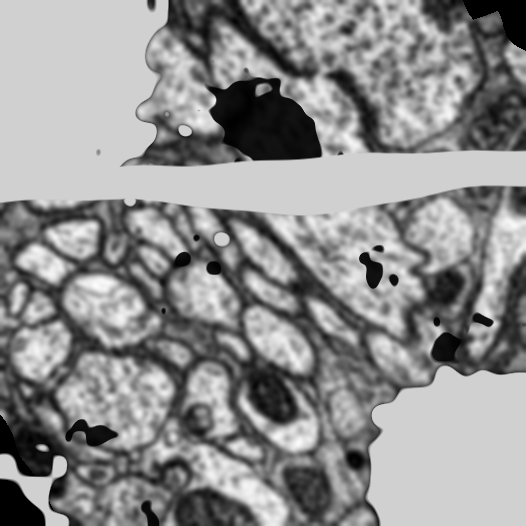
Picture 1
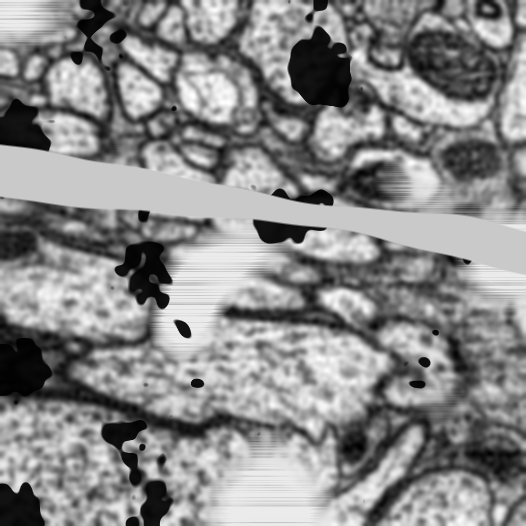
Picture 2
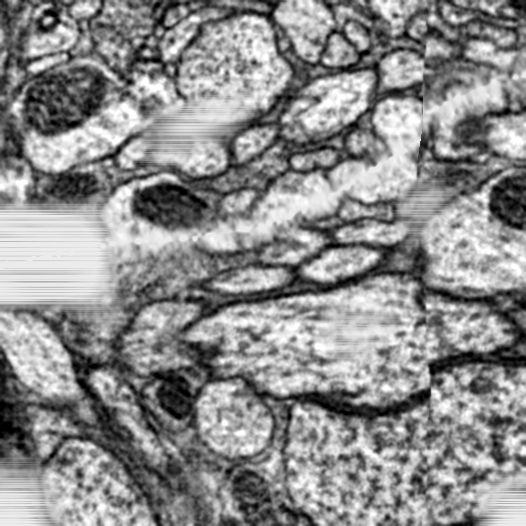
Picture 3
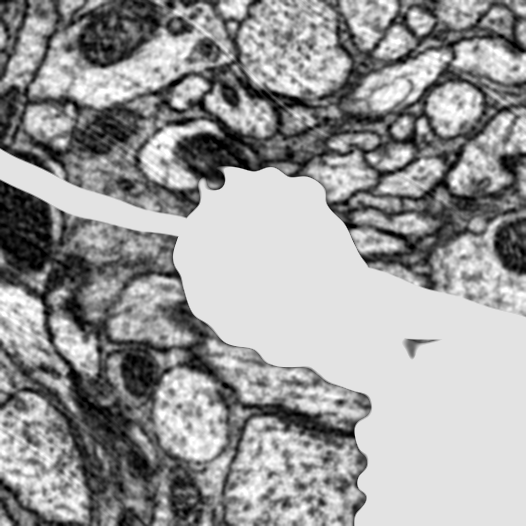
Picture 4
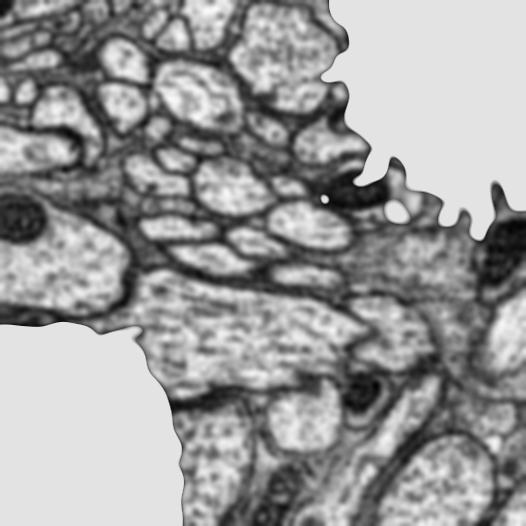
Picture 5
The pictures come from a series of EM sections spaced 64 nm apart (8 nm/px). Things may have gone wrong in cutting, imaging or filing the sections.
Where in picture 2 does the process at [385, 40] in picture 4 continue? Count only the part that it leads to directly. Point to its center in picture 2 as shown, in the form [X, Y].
[170, 29]

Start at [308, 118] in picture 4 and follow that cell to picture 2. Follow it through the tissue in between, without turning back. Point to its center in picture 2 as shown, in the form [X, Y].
[285, 125]

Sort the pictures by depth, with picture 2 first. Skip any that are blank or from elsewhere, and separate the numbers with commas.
2, 1, 5, 3, 4

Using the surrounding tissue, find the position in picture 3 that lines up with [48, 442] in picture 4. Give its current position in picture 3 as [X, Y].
[102, 482]

